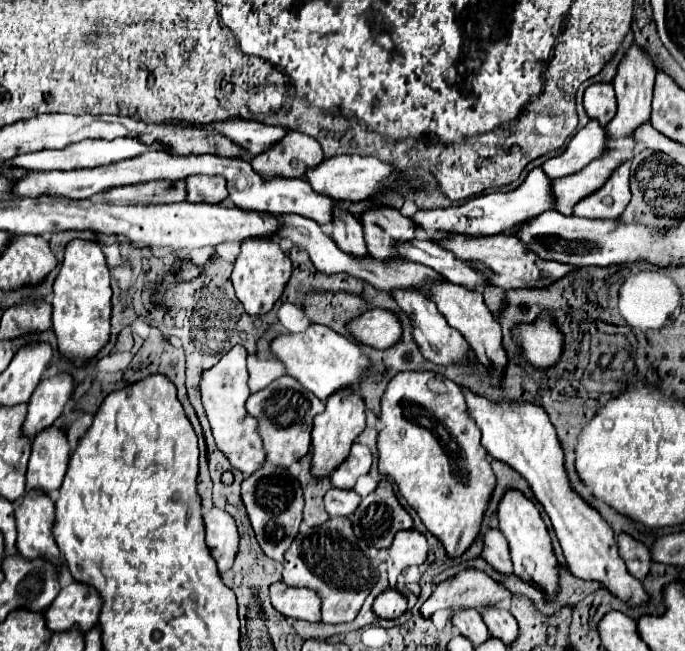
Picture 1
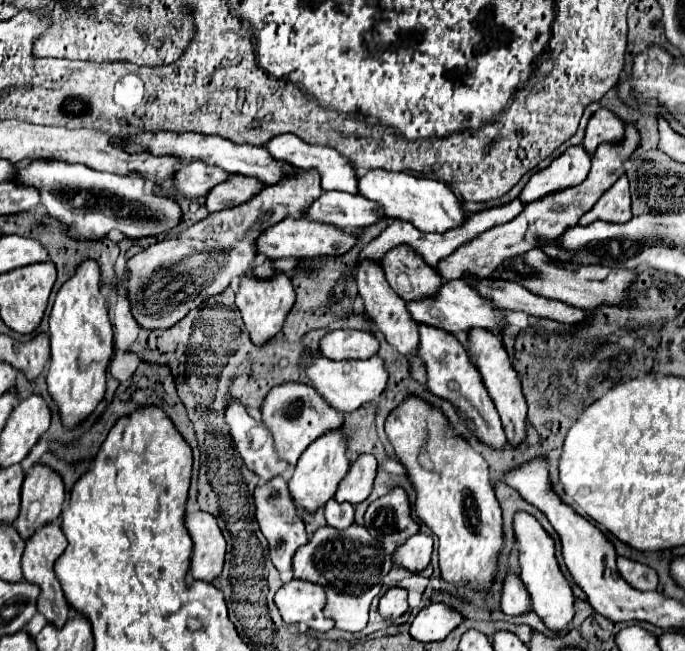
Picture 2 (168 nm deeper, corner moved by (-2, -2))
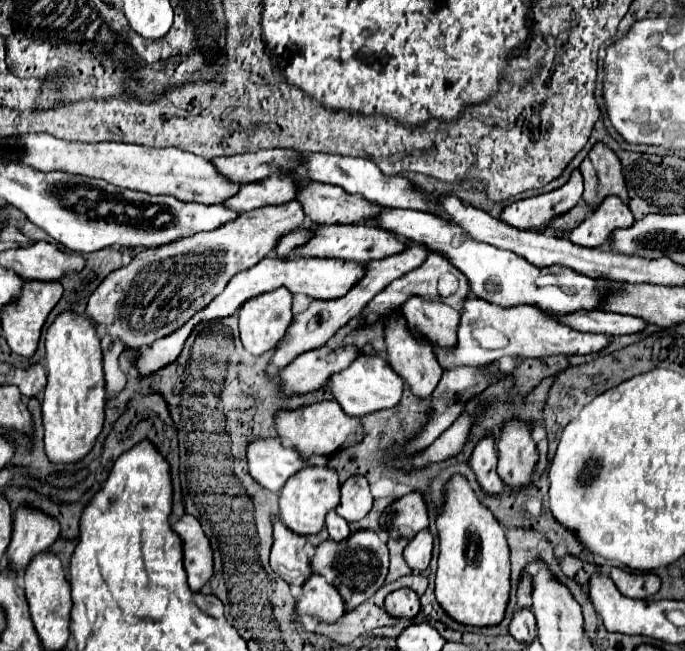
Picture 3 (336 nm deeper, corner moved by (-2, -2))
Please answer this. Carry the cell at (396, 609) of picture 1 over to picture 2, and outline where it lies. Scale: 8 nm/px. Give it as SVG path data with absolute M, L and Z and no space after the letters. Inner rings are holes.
M391 588L387 590L381 600L379 600L379 614L383 614L383 618L393 620L403 616L409 610L407 604L407 590L403 588Z

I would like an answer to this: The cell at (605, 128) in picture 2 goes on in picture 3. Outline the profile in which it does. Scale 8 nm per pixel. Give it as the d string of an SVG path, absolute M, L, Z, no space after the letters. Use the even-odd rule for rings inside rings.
M595 142L587 158L581 162L579 170L585 178L583 202L595 208L605 196L611 196L611 194L627 202L627 188L623 180L621 160L607 144Z

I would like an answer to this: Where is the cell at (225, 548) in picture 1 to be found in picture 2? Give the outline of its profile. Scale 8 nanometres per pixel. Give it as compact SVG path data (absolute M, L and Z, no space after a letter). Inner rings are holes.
M209 512L187 514L185 528L193 540L191 578L211 582L223 570L225 538Z

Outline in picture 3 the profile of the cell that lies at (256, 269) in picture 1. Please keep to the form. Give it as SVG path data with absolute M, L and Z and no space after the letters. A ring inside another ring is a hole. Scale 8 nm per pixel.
M277 288L273 292L261 294L259 298L251 298L251 302L245 302L239 308L239 334L245 350L253 356L261 356L277 346L277 342L283 338L287 326L293 320L291 312L291 292L287 288Z

